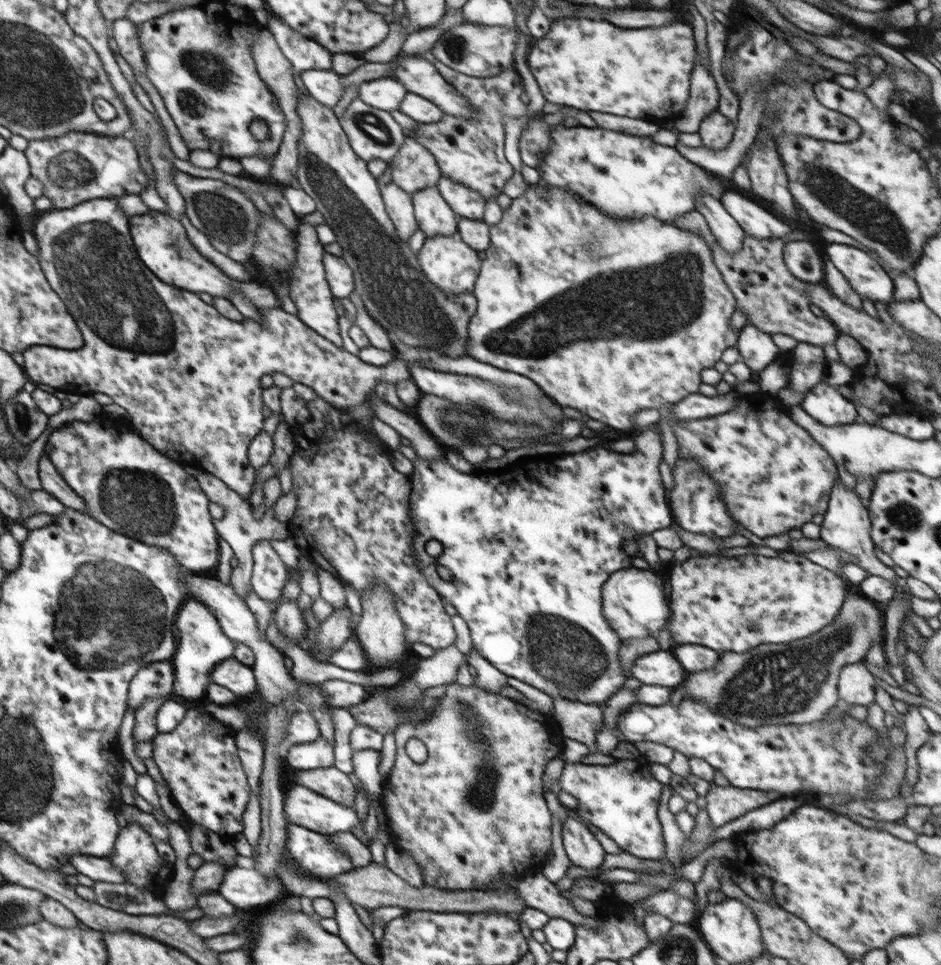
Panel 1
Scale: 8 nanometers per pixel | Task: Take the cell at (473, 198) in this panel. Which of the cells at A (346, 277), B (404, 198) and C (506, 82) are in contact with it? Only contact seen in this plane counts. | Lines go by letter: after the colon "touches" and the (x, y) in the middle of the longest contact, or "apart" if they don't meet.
A: apart
B: apart
C: touches (464, 185)

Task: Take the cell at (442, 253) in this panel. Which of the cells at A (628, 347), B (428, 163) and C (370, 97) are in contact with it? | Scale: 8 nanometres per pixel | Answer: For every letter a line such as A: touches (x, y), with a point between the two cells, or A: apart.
A: touches (478, 272)
B: apart
C: apart

